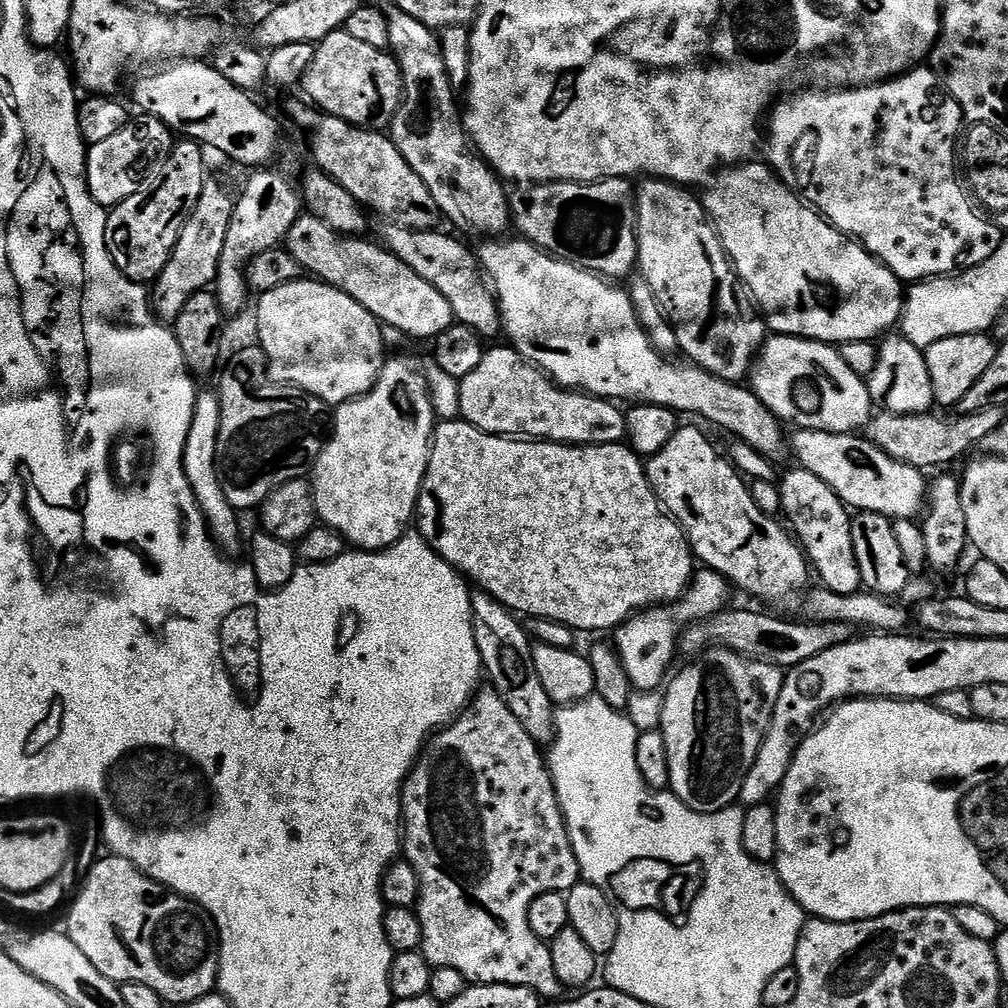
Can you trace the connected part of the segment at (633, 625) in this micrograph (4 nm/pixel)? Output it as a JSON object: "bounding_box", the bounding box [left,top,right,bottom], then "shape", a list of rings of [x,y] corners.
{"bounding_box":[614,570,730,692],"shape":[[[700,570],[692,577],[687,592],[679,600],[667,605],[647,609],[643,614],[633,615],[619,628],[615,629],[614,647],[622,666],[628,675],[633,689],[648,692],[660,683],[665,683],[669,675],[668,667],[672,664],[672,655],[678,652],[678,637],[681,635],[682,626],[693,622],[706,620],[717,612],[725,611],[730,585],[718,572]]]}

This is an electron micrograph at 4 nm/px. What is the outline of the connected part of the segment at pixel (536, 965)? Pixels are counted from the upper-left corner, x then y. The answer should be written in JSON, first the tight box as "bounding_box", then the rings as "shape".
{"bounding_box":[400,691,582,1001],"shape":[[[477,691],[476,695],[472,697],[472,703],[448,727],[440,729],[425,743],[424,751],[421,752],[415,768],[409,772],[404,782],[404,790],[400,794],[402,856],[407,864],[414,866],[420,883],[420,899],[414,909],[416,915],[420,917],[422,928],[420,948],[433,968],[458,970],[458,974],[462,974],[465,981],[478,984],[526,986],[534,990],[537,996],[545,1001],[552,999],[555,1001],[561,995],[559,992],[562,992],[562,985],[558,974],[554,974],[551,947],[545,941],[539,940],[534,930],[530,930],[530,918],[528,917],[530,902],[534,902],[534,898],[547,892],[568,893],[573,886],[581,883],[582,869],[578,866],[578,858],[570,842],[568,827],[554,790],[552,773],[548,771],[548,762],[541,745],[534,738],[530,738],[530,734],[526,734],[526,726],[522,726],[522,722],[514,718],[510,706],[496,691],[484,691]]]}

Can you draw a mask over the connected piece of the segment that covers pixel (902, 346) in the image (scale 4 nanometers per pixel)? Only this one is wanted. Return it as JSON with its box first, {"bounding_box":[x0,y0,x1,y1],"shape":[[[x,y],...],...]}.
{"bounding_box":[866,334,935,416],"shape":[[[892,334],[879,341],[876,365],[866,377],[866,383],[872,403],[880,412],[922,416],[933,411],[935,396],[924,352],[913,346],[903,334]]]}

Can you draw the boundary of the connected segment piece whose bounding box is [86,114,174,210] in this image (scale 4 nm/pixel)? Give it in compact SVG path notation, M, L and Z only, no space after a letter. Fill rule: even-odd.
M144 114L139 118L141 120L133 119L122 130L118 130L118 134L113 134L111 138L88 148L88 192L94 198L94 202L98 202L106 210L115 208L117 204L137 192L149 173L157 167L161 157L173 147L172 129L166 127L157 116Z

